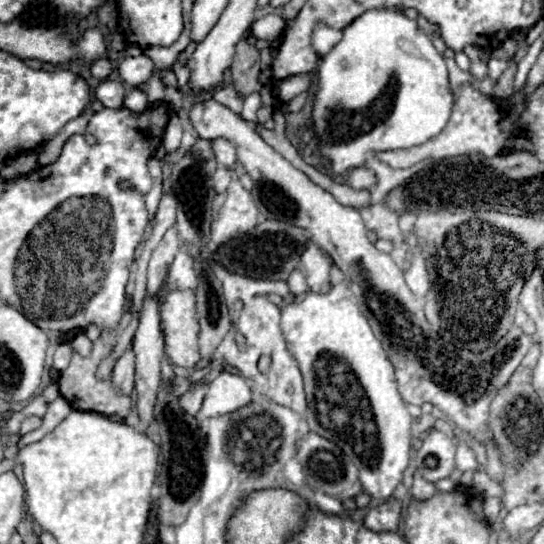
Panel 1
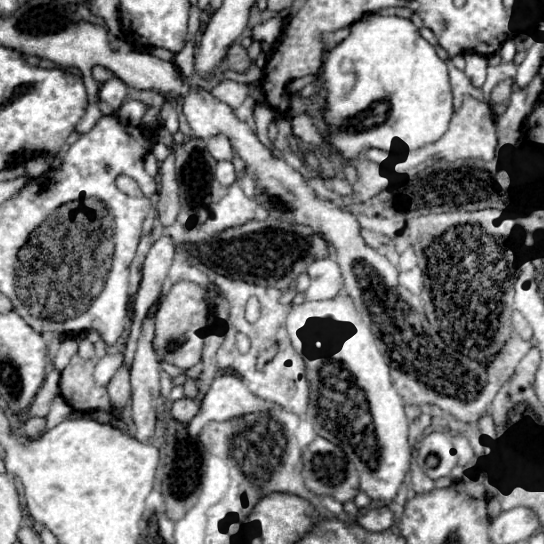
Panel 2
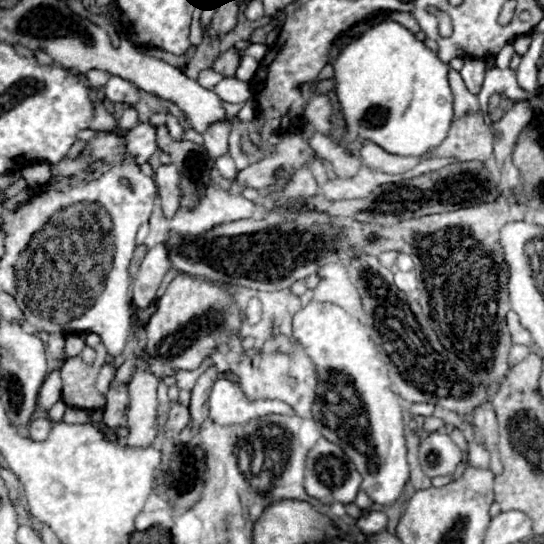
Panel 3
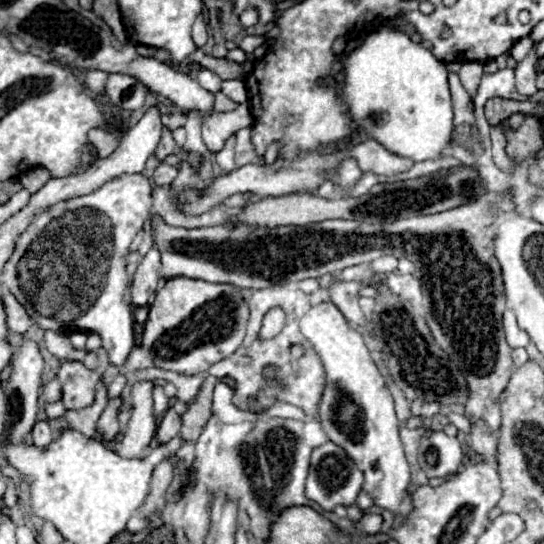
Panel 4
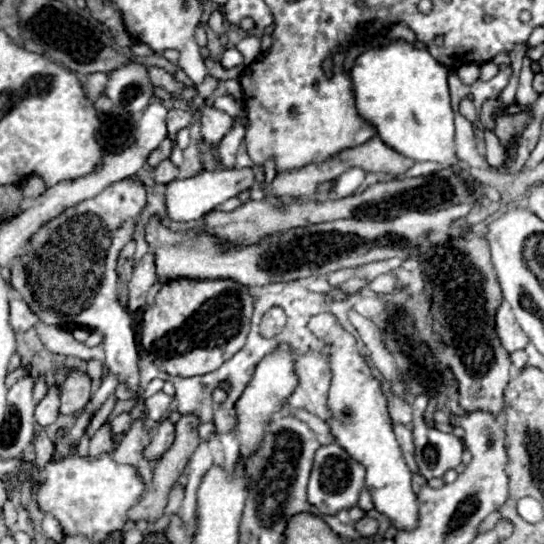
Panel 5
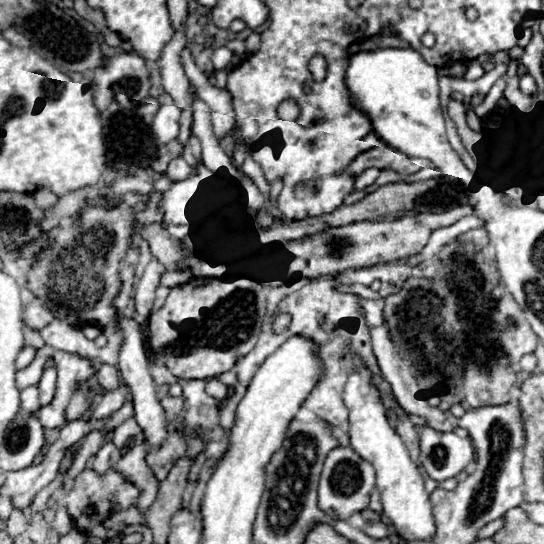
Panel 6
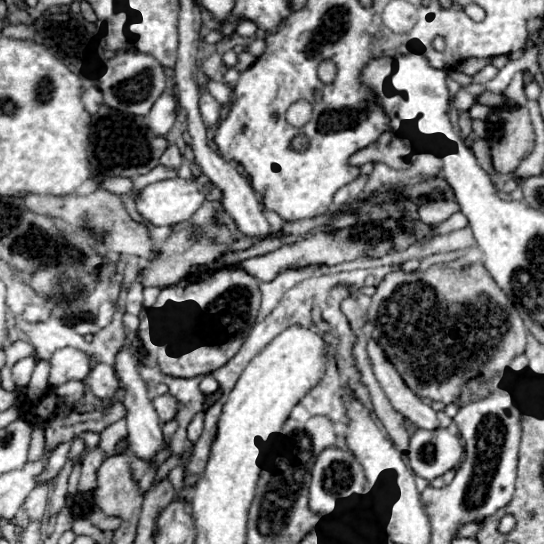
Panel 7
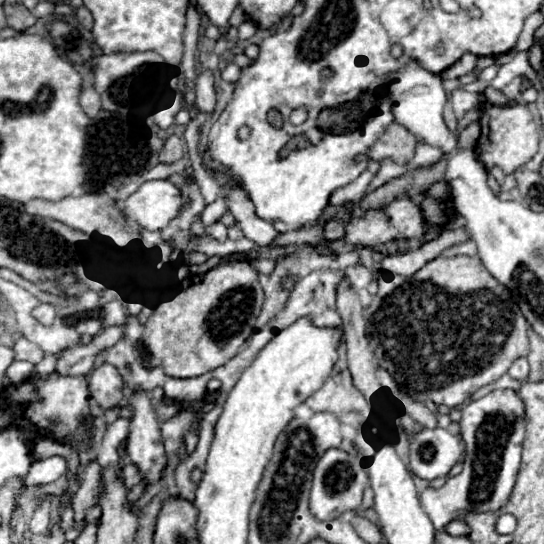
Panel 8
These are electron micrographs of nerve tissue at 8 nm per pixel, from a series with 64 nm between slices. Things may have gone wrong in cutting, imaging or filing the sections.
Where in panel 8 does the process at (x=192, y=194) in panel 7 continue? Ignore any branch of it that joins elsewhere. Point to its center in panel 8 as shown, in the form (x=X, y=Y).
(x=156, y=203)

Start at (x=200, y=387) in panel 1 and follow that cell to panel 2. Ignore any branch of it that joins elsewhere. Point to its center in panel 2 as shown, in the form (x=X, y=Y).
(x=185, y=410)

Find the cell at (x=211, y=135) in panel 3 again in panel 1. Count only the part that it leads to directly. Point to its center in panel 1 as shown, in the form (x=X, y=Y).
(x=224, y=152)

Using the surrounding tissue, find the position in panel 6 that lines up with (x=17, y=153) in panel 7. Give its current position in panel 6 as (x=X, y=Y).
(x=27, y=155)

